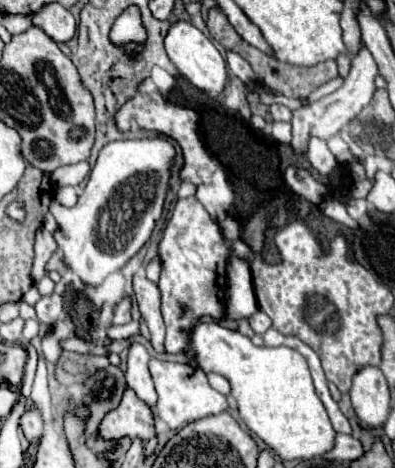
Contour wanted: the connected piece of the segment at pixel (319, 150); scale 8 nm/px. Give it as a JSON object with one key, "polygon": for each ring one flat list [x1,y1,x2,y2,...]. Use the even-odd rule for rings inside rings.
{"polygon":[[309,138,309,146,307,146,307,158,311,162,311,166,319,172,319,174,331,174,337,166,335,156,331,154,329,146,325,140,321,138]]}

